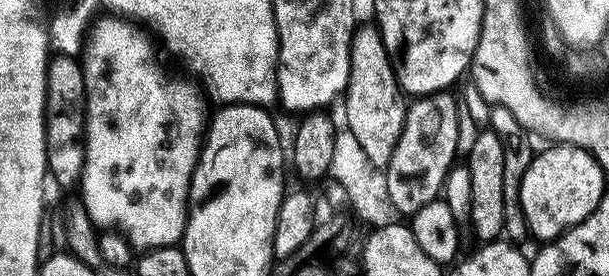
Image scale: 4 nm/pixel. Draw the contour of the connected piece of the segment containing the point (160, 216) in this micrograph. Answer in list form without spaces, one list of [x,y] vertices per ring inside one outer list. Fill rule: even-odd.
[[[111,21],[115,22],[105,23],[95,39],[85,46],[87,62],[82,67],[87,89],[87,160],[81,183],[81,205],[96,227],[111,228],[114,222],[124,226],[121,228],[132,247],[173,246],[182,239],[189,217],[191,174],[199,161],[201,137],[205,132],[204,99],[201,96],[199,99],[189,86],[165,82],[151,64],[151,54],[142,36],[122,26],[127,25],[122,21]]]

